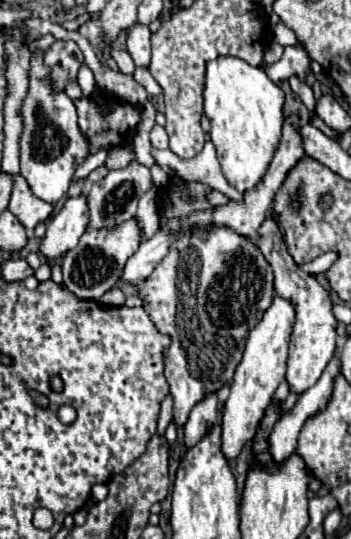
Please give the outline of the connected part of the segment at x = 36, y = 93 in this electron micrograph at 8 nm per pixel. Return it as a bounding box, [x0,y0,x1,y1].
[20,49,88,205]

